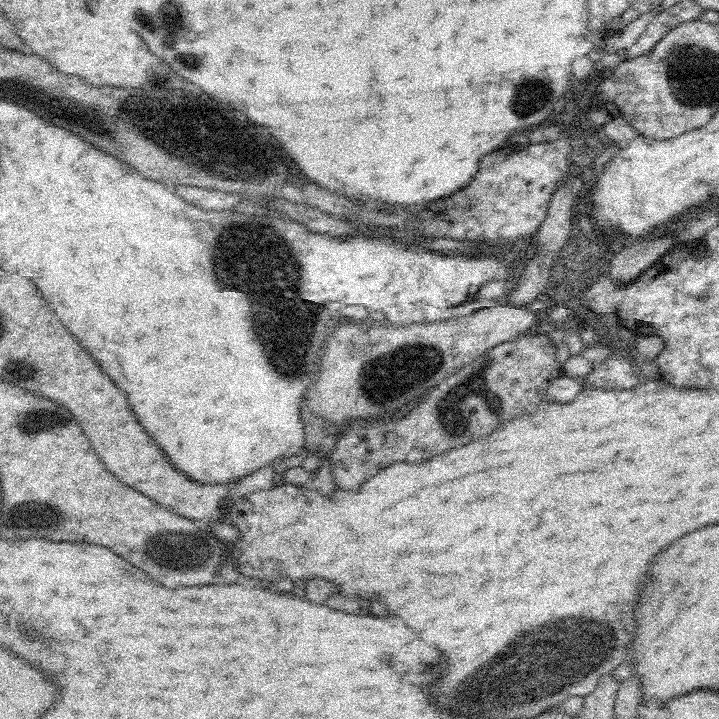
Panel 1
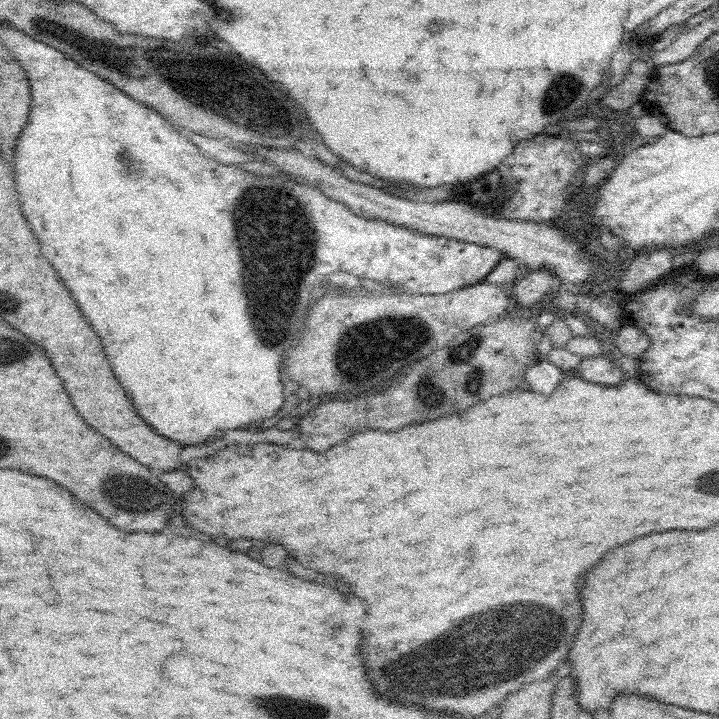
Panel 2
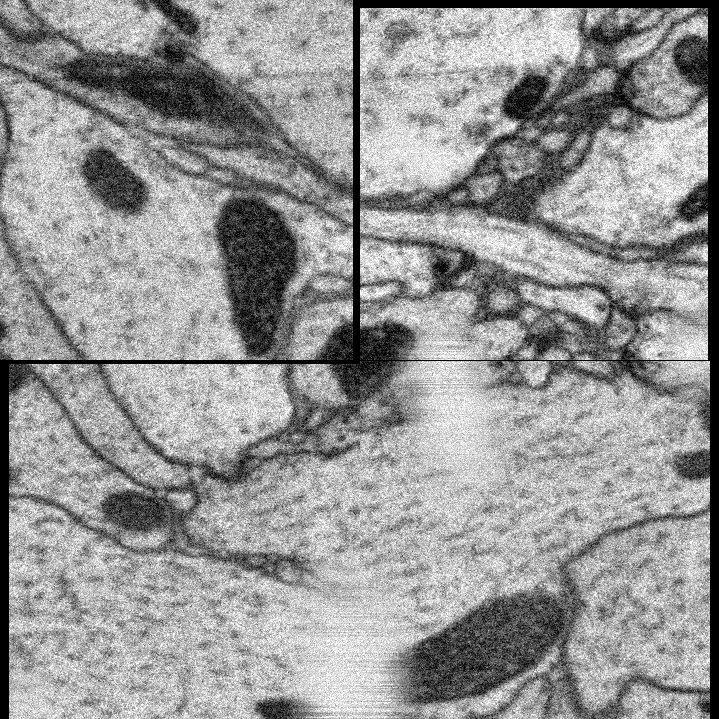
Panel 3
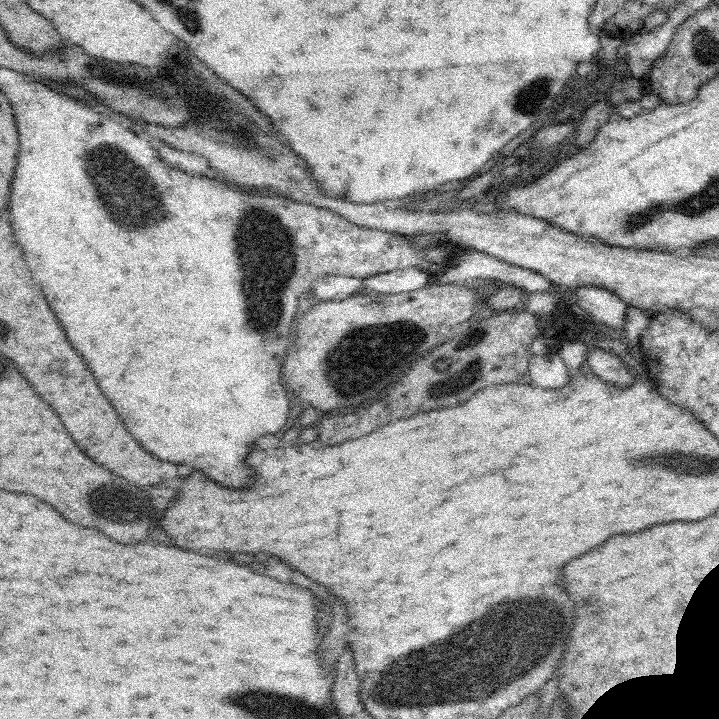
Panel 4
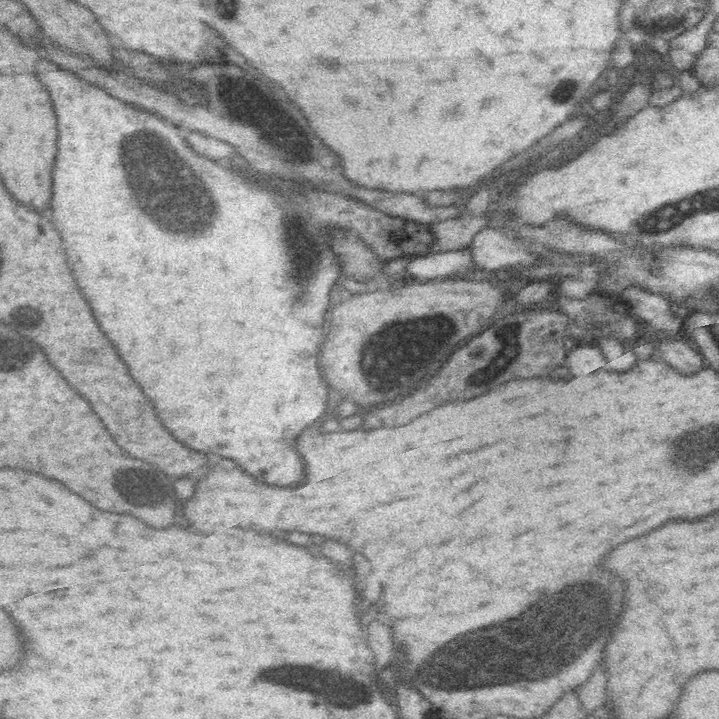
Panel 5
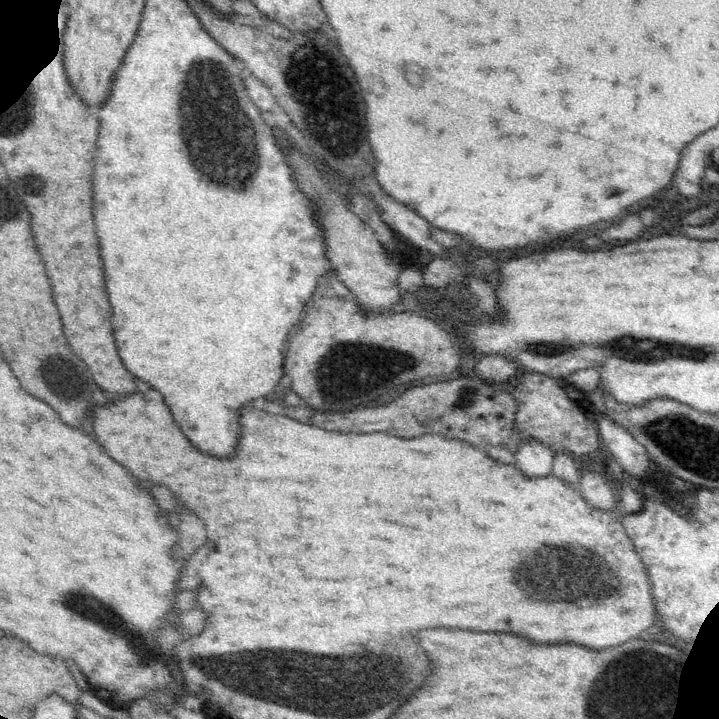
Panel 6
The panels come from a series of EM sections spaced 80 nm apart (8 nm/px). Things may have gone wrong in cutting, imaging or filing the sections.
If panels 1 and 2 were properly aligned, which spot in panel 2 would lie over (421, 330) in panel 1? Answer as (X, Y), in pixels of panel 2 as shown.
(406, 303)

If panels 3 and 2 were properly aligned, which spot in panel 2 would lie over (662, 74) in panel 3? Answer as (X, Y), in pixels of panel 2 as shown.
(695, 86)

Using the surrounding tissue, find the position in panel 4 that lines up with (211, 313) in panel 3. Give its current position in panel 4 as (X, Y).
(218, 313)

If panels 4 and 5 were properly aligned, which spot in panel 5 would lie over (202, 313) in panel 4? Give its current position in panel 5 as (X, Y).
(238, 301)

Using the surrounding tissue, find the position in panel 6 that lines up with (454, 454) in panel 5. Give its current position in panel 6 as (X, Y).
(343, 479)

